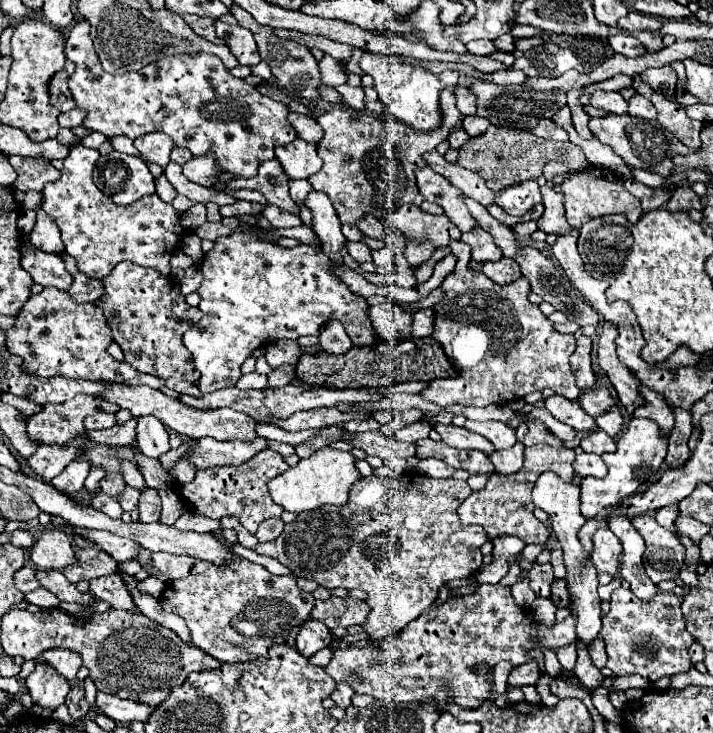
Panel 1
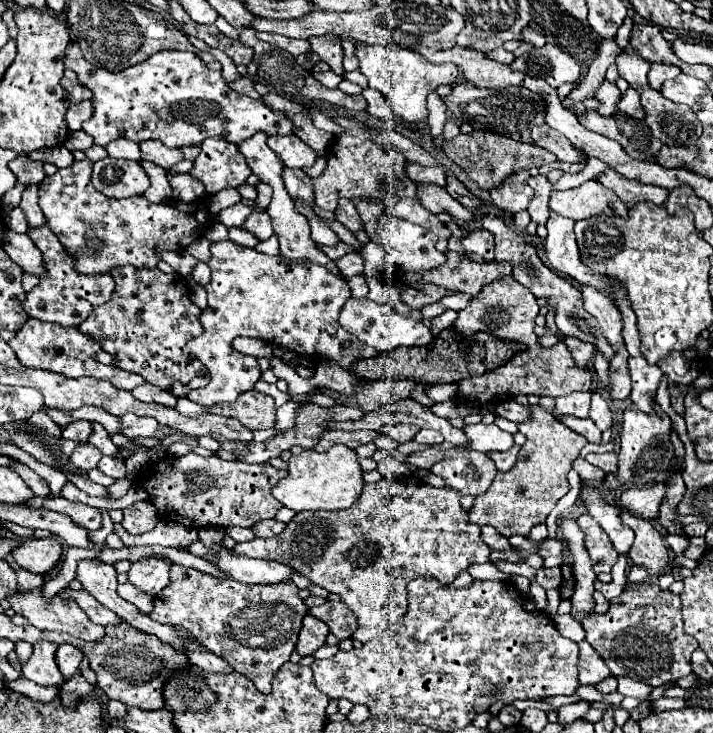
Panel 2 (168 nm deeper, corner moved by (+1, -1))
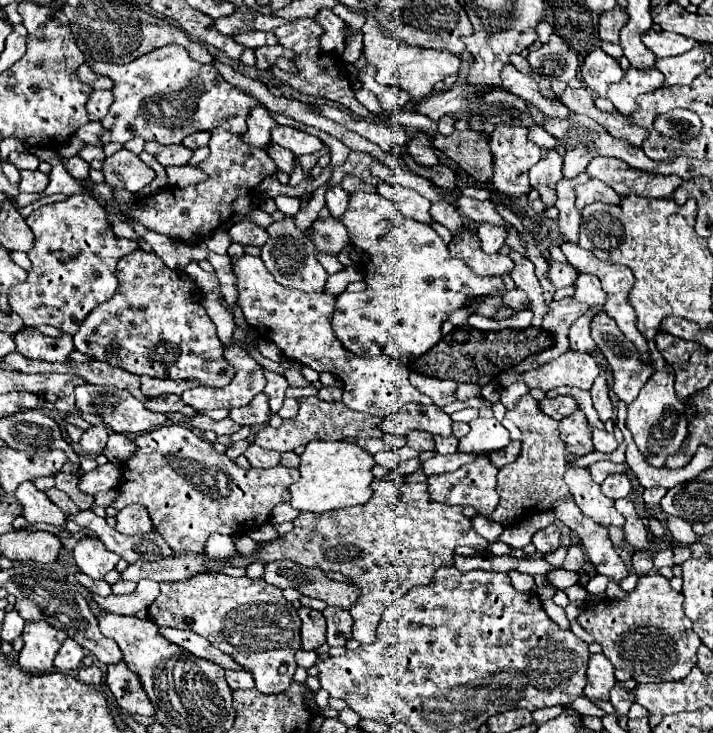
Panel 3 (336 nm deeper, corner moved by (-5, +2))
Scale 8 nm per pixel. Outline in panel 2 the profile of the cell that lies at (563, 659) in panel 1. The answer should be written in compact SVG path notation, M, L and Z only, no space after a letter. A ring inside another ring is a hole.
M587 640L580 642L578 647L579 660L577 668L578 680L581 685L585 685L585 683L595 685L595 683L599 683L599 681L603 681L605 677L611 675L607 665L603 663L601 655L597 655L597 651L593 651L593 647L591 647Z

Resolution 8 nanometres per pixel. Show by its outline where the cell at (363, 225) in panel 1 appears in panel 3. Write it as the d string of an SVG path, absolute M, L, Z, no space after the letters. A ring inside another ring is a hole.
M331 186L325 192L325 202L335 218L339 218L347 210L347 200L349 200L349 194L341 186Z

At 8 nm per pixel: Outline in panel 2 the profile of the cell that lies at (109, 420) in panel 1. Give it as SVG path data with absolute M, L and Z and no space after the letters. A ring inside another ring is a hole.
M73 421L63 429L65 439L75 439L75 441L87 441L89 435L93 433L93 423L91 421Z

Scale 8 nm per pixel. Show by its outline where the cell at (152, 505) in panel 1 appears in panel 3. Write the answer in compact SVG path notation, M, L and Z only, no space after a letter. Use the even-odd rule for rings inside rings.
M131 504L123 510L117 512L117 524L115 524L115 530L121 532L121 534L147 534L153 530L153 524L149 520L149 514L147 514L147 508L139 506L139 504Z

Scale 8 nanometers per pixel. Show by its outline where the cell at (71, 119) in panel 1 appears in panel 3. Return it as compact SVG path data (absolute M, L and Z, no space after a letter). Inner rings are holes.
M95 90L93 96L87 102L89 118L91 120L101 120L107 114L111 104L113 104L113 92L111 90Z

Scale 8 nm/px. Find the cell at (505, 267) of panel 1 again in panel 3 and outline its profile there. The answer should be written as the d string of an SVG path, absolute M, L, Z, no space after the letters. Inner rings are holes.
M467 228L453 234L449 242L453 258L461 258L479 276L503 276L513 270L513 260L503 254L485 254L479 244L479 236Z

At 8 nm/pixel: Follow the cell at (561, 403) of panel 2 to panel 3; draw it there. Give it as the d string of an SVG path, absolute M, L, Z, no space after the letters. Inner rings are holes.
M555 396L555 398L543 398L539 402L541 412L545 412L547 416L551 416L553 420L563 420L567 418L573 410L577 410L577 404L573 398L569 396Z

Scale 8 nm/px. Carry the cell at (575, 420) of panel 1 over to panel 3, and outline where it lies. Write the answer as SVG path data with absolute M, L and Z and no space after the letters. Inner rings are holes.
M593 430L593 444L595 444L595 450L597 452L603 452L603 454L611 454L617 450L617 440L613 434L605 432L605 430Z

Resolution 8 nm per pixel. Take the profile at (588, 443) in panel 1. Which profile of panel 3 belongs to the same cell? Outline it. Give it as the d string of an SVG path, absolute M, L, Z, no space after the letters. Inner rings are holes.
M611 474L607 480L601 484L601 492L613 500L617 498L627 498L631 492L631 482L625 474Z

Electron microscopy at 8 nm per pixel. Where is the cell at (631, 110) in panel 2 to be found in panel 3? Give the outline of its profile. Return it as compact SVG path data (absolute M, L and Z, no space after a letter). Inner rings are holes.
M629 66L629 70L623 74L623 80L617 84L611 84L607 90L607 100L613 102L619 114L629 114L635 110L635 98L645 92L653 92L665 84L663 74L657 68L635 68Z

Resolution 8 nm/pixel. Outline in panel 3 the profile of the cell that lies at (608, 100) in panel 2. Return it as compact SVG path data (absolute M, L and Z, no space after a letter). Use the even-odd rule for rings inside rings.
M595 48L585 56L585 62L581 66L581 76L587 88L595 96L605 98L607 88L623 78L623 70L619 68L615 58L605 54L601 48Z

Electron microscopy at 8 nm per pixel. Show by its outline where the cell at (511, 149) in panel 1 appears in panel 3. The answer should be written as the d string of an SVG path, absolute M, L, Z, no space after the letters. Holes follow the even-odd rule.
M473 130L453 132L451 136L437 134L433 138L433 148L441 150L457 166L461 166L471 178L487 182L493 176L493 154L489 150L489 136Z

